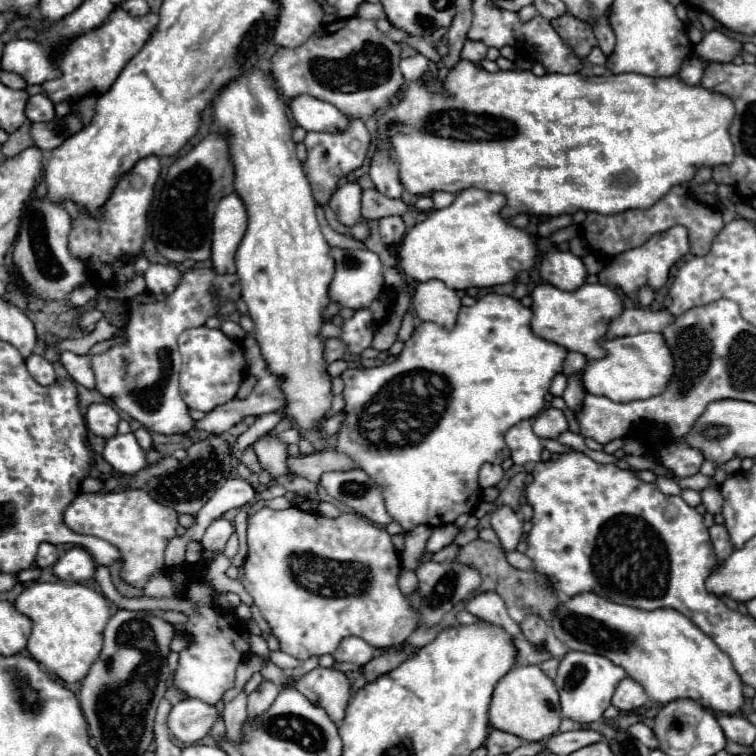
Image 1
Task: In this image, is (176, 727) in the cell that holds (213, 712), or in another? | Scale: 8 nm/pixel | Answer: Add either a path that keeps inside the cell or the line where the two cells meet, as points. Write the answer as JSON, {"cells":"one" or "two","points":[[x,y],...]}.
{"cells":"one","points":[[197,714],[177,721]]}

